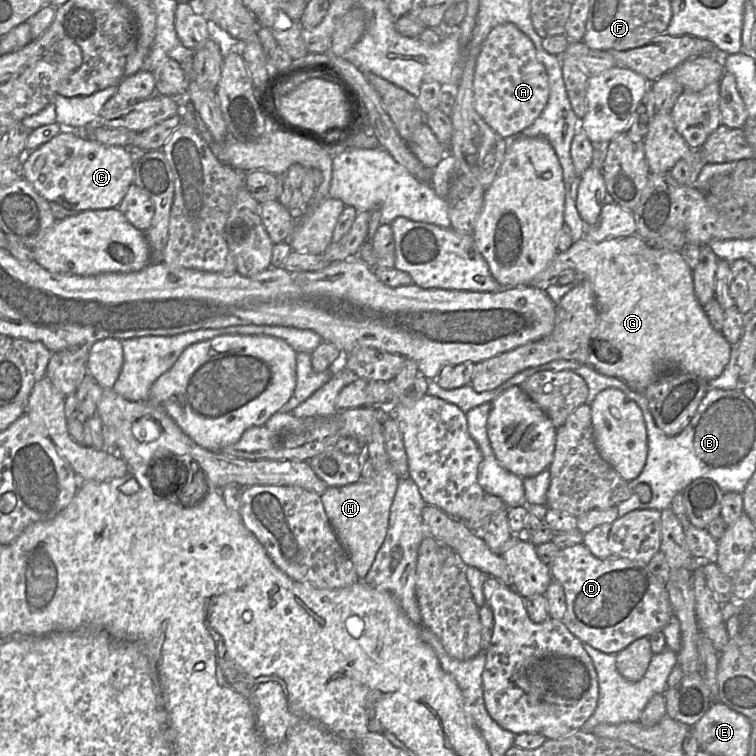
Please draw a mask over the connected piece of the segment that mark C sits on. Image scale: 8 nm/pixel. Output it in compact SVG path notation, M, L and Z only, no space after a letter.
M62 128L50 141L23 156L23 170L23 178L48 202L56 202L66 209L82 212L118 208L134 181L135 162L128 148L105 145L72 129Z

